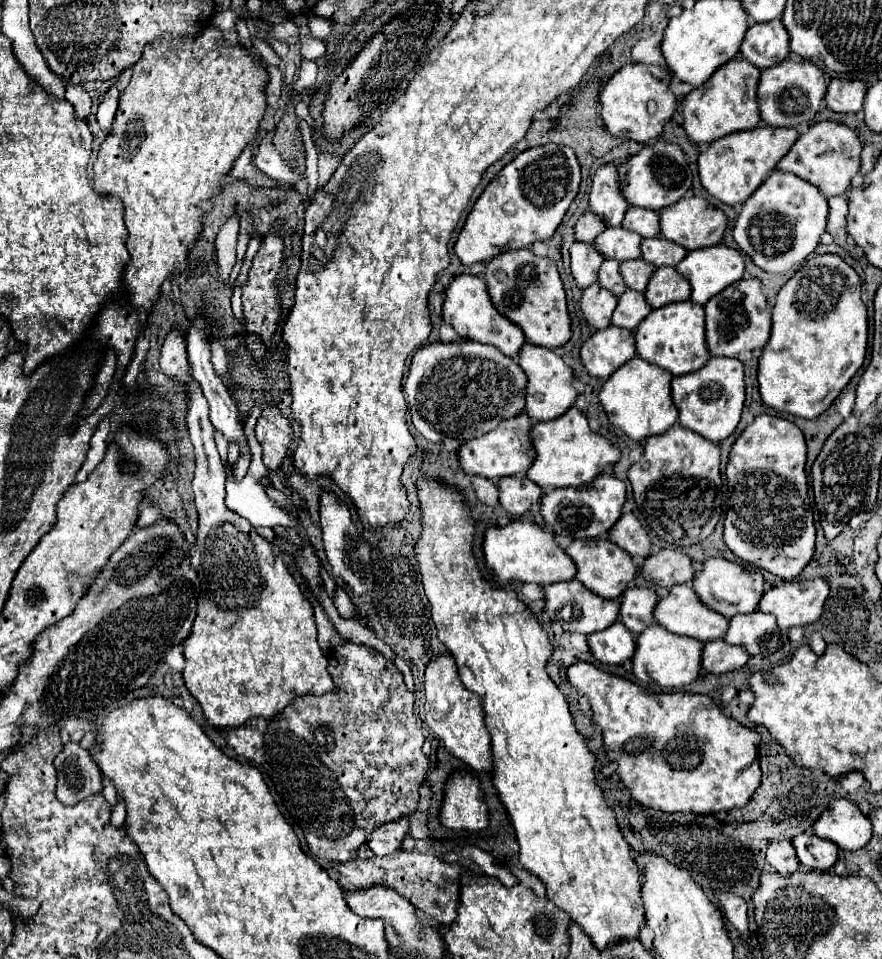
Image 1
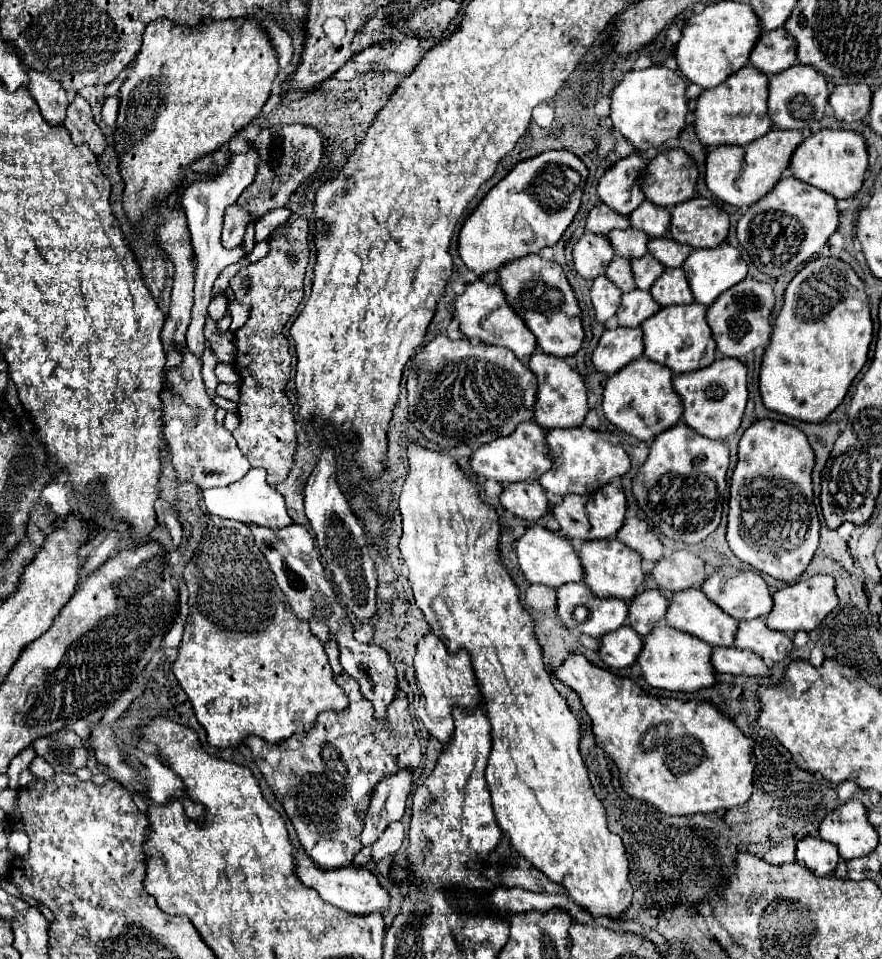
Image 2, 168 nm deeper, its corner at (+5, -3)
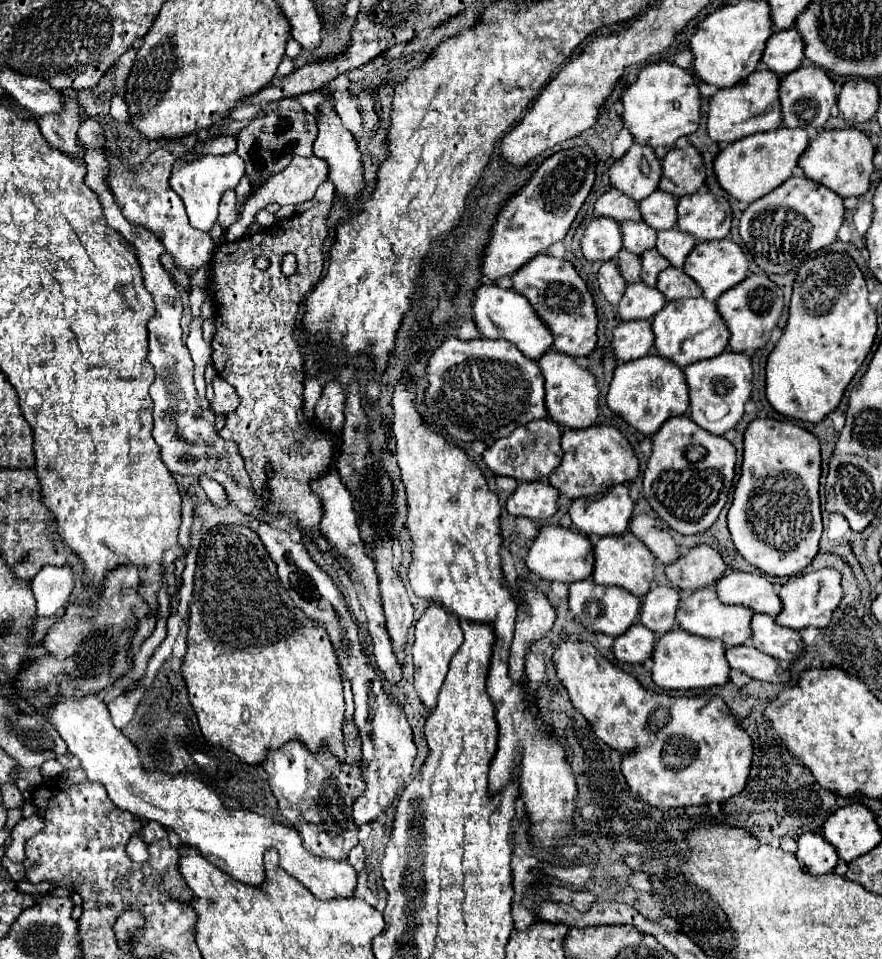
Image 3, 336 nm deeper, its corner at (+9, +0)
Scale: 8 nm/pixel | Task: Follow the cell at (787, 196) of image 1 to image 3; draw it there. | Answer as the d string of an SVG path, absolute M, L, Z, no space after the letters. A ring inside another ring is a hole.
M790 176L770 194L752 202L740 216L740 236L766 274L786 274L798 270L814 252L830 246L844 222L844 204L830 188L808 180L806 176Z

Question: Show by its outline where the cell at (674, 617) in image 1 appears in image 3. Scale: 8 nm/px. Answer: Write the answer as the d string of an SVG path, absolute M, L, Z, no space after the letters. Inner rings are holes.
M702 588L694 590L688 598L680 600L678 612L676 612L676 626L690 634L698 634L702 638L718 638L724 642L724 646L740 646L746 644L750 638L750 618L752 610L744 606L726 606L718 600L714 588Z

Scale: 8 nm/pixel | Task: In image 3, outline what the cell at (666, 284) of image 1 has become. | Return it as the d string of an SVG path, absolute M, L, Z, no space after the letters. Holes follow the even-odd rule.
M668 266L660 276L656 288L666 296L666 300L682 300L692 296L702 296L702 290L682 268Z

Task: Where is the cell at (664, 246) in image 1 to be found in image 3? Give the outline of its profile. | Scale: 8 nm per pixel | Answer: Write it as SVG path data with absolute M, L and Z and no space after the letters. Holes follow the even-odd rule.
M678 228L672 230L662 230L658 232L658 240L656 240L656 250L676 268L684 266L684 258L690 254L690 250L694 248L696 240L690 234L680 232Z

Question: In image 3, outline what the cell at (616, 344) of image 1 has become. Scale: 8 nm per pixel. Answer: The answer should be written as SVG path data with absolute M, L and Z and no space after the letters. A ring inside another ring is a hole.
M646 320L622 322L612 332L612 356L616 362L630 362L646 356L652 350L654 334L652 326Z

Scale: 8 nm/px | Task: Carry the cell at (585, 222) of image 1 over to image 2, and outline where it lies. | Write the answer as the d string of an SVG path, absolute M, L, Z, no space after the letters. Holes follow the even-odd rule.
M600 203L600 207L594 207L586 223L586 231L600 233L600 235L606 235L612 229L628 229L628 227L630 227L630 219L626 215L618 215L606 203Z

